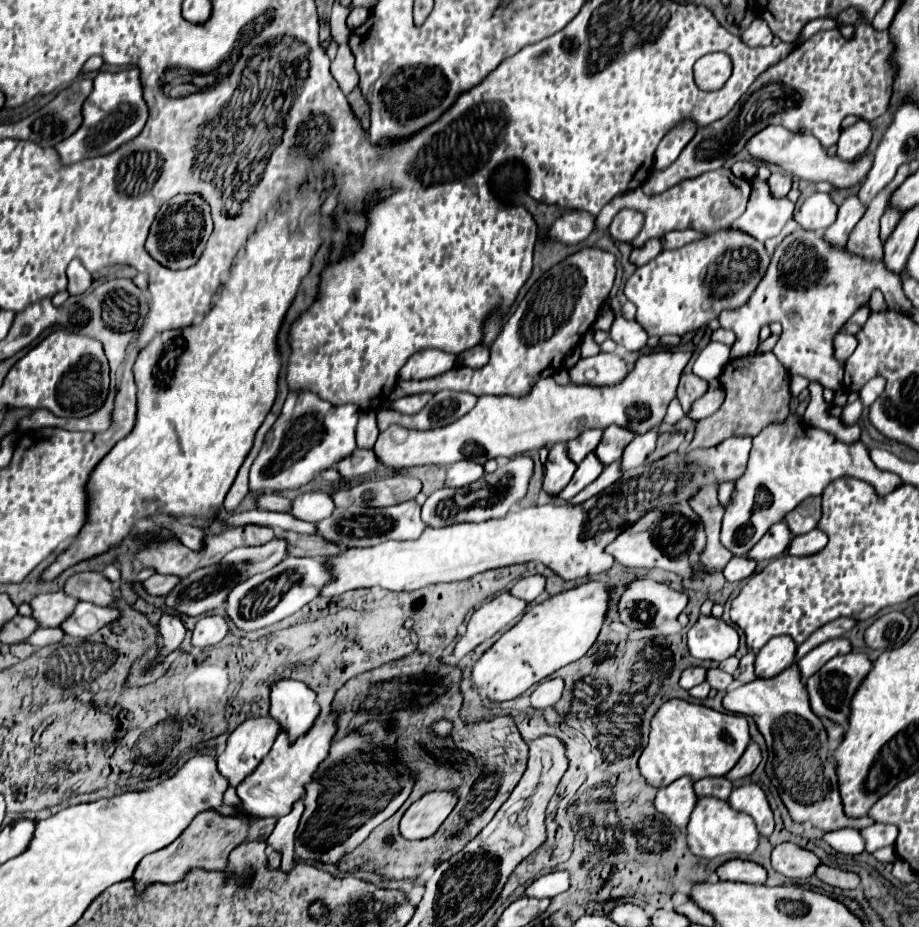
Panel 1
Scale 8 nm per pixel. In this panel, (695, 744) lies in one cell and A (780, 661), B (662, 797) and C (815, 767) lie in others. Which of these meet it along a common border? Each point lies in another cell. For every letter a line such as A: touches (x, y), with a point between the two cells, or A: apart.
A: apart
B: touches (676, 779)
C: touches (736, 713)

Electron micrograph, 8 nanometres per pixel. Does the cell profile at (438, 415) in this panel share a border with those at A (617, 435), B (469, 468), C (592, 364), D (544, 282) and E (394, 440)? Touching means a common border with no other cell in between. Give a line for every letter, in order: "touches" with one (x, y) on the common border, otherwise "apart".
A: apart
B: apart
C: apart
D: touches (457, 391)
E: touches (431, 428)

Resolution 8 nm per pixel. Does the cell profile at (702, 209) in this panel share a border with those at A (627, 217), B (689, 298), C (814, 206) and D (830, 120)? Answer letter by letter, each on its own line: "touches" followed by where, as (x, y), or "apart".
A: touches (632, 209)
B: touches (717, 231)
C: apart
D: touches (678, 183)

